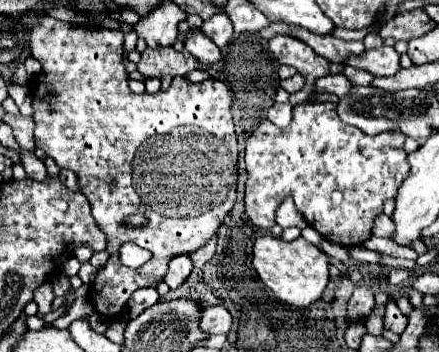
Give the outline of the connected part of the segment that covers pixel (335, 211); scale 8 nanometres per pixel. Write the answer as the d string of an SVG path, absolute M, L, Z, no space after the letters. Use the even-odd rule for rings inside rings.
M303 102L293 108L293 120L287 128L277 128L269 120L263 120L257 132L251 134L245 150L245 212L255 226L271 228L275 224L275 210L279 204L287 196L293 196L295 208L323 238L341 246L357 246L371 236L373 220L381 214L383 202L397 196L397 186L401 186L405 174L409 174L407 152L403 150L405 134L383 132L367 136L353 126L345 126L345 122L337 118L335 108L337 106L331 102Z

